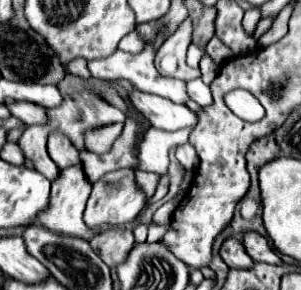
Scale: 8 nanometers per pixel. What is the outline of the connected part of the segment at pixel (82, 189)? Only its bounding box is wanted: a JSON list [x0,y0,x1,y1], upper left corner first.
[38,164,94,240]

